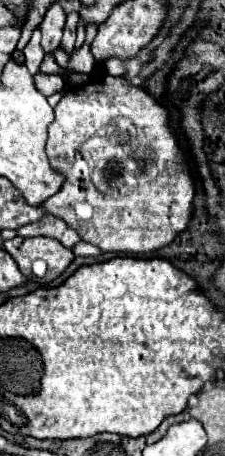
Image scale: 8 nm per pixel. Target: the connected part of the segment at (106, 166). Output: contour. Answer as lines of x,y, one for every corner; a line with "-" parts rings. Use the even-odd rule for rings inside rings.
105,75
97,83
85,83
81,87
73,87
63,93
61,101
55,107
55,121
49,127
47,157
51,169
61,173
65,181
59,193
55,193
43,203
45,211
63,219
71,229
79,233
83,241
97,245
103,253
157,251
169,245
175,239
175,235
181,233
189,223
191,201
195,191
193,191
193,181
189,177
185,159
177,147
173,129
167,123
167,111
145,89
127,83
123,77
-
129,149
131,149
131,183
127,183
127,175
123,169
123,159
129,153

